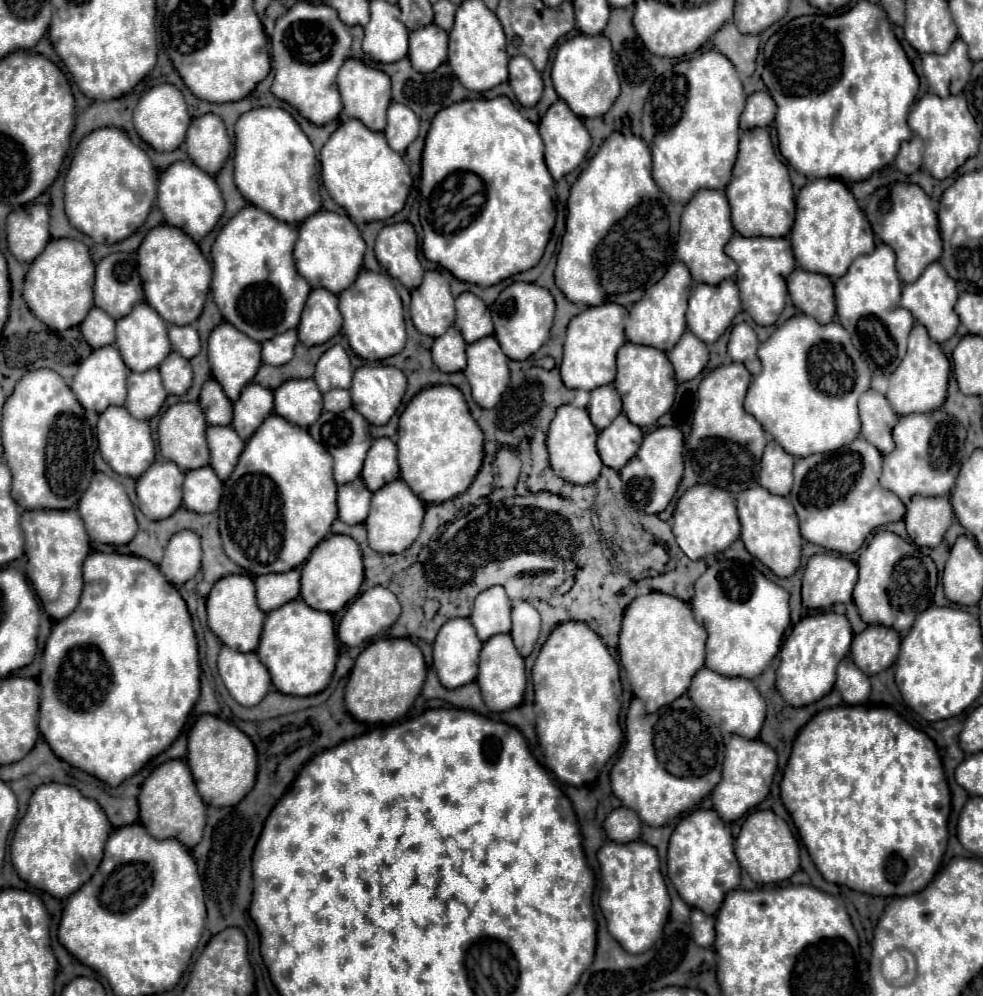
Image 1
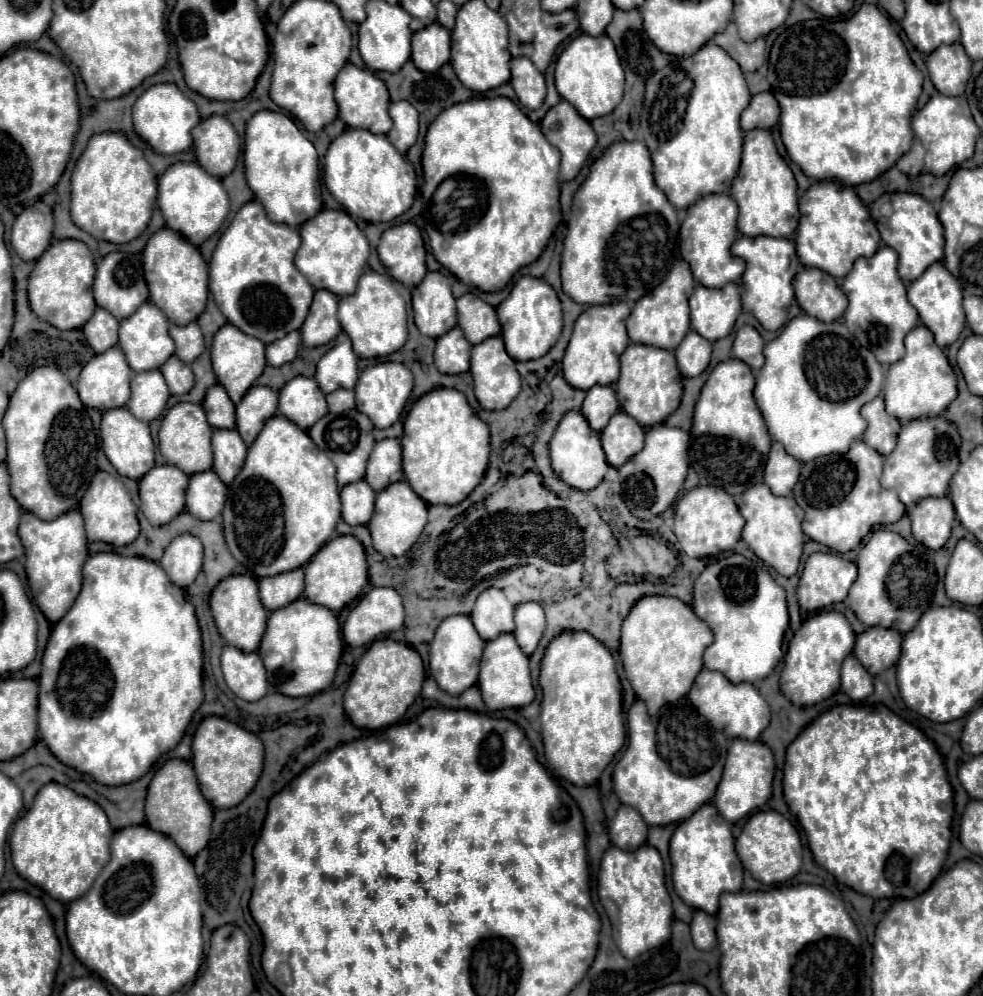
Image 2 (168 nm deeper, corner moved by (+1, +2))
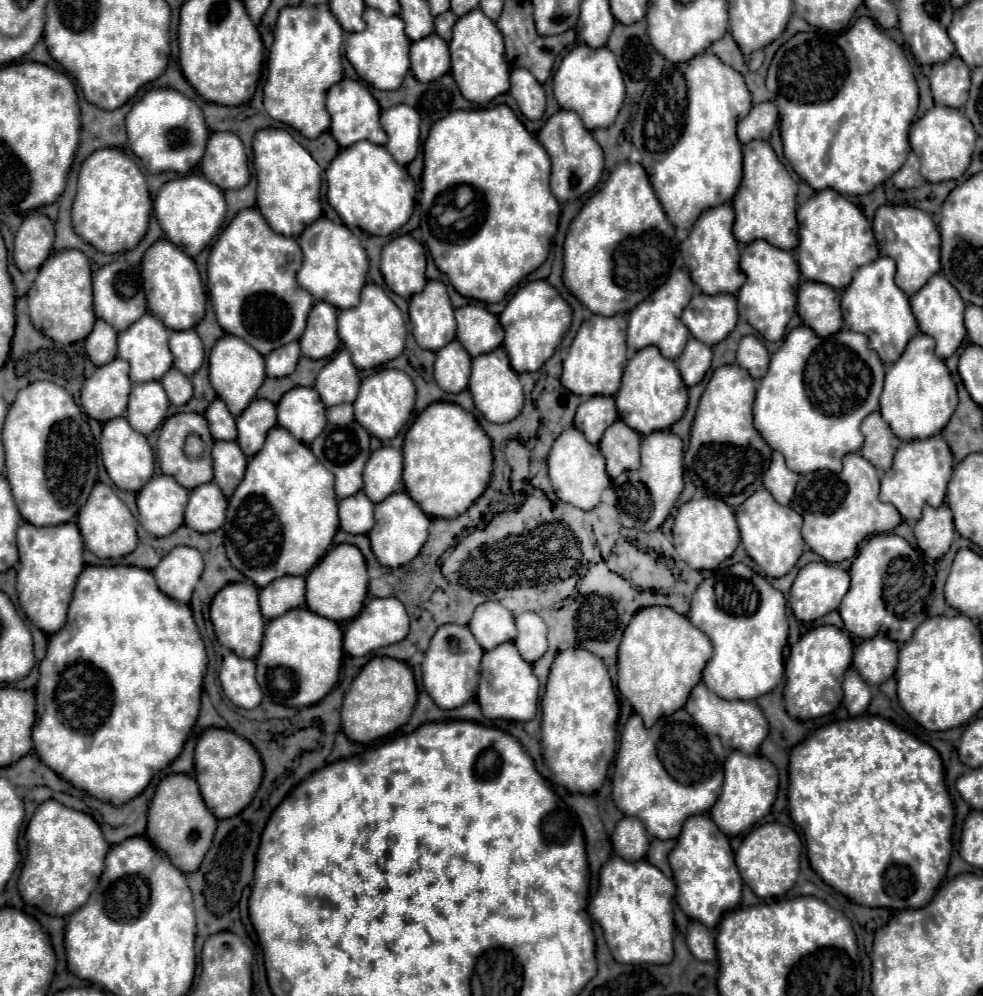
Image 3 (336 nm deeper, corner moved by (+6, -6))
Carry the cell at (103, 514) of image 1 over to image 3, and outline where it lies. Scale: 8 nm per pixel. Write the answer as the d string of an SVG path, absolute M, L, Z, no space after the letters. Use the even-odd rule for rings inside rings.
M96 482L86 504L78 512L78 528L82 532L84 546L98 558L120 558L136 548L136 518L128 506L114 494L108 484Z

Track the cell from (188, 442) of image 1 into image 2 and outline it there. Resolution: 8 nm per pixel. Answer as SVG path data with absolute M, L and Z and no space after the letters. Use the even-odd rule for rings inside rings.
M179 402L163 418L159 430L159 450L169 464L179 466L187 476L197 472L207 472L213 466L211 434L213 434L213 426L207 422L203 406L193 402Z

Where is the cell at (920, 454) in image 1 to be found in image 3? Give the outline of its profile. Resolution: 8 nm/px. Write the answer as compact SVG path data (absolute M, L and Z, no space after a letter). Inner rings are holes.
M940 434L924 438L924 440L904 442L896 450L892 468L882 474L880 502L894 504L906 522L916 522L920 518L924 504L930 504L934 508L944 504L946 484L952 476L952 466L954 466L952 450Z

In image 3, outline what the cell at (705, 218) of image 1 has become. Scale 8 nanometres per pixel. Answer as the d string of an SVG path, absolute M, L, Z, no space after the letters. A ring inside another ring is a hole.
M728 204L708 208L698 216L686 240L682 240L680 244L684 268L688 270L692 282L708 296L736 294L744 284L744 272L740 272L738 266L740 252L738 252L738 242L732 236L732 224L734 224L734 212Z

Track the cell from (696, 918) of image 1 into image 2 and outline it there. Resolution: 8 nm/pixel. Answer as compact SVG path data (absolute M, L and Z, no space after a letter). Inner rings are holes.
M695 910L691 922L691 938L697 950L711 950L717 944L715 938L715 916Z

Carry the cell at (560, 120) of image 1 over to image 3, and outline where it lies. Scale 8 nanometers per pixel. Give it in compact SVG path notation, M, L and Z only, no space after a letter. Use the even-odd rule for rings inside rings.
M558 110L554 116L550 116L542 126L542 130L538 132L538 142L550 154L550 160L552 160L550 188L560 202L580 198L598 184L604 170L604 154L600 144L594 140L594 136L584 128L576 112Z

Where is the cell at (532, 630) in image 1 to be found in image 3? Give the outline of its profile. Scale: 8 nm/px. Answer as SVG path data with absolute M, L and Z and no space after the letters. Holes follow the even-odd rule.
M522 612L516 616L518 636L514 640L520 656L530 664L536 662L548 648L546 642L546 624L536 612Z

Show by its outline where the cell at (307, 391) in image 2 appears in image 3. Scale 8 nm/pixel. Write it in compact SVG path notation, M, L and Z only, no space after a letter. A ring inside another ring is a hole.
M292 388L278 402L278 426L310 444L326 424L326 406L314 388Z

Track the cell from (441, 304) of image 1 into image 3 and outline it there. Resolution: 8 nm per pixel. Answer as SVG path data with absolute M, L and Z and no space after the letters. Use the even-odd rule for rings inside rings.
M430 280L422 292L412 296L410 322L418 346L426 350L436 352L456 338L454 308L442 282Z

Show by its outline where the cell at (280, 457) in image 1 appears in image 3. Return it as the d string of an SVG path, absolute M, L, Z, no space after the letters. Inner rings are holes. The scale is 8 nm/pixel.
M274 426L268 432L262 450L248 460L246 476L228 500L228 516L226 516L226 522L224 522L222 530L224 530L224 544L226 544L226 554L228 554L230 564L236 570L240 570L246 578L250 578L258 588L264 588L264 584L270 584L272 580L276 580L280 576L288 576L288 574L290 576L304 576L304 574L308 574L318 564L318 560L328 552L328 548L332 546L332 538L338 532L338 498L334 494L334 476L332 476L332 472L328 472L328 468L324 468L324 464L320 464L320 460L316 460L316 456L312 456L312 450L306 444L302 444L300 440L296 440L286 428Z

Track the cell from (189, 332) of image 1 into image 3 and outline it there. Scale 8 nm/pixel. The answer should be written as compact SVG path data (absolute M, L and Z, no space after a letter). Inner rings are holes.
M174 330L170 334L170 352L174 354L174 366L186 376L194 374L202 366L204 348L194 330Z

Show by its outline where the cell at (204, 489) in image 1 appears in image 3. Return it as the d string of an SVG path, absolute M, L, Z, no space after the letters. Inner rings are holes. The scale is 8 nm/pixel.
M214 482L200 484L190 490L184 524L198 532L214 532L224 524L228 500Z

